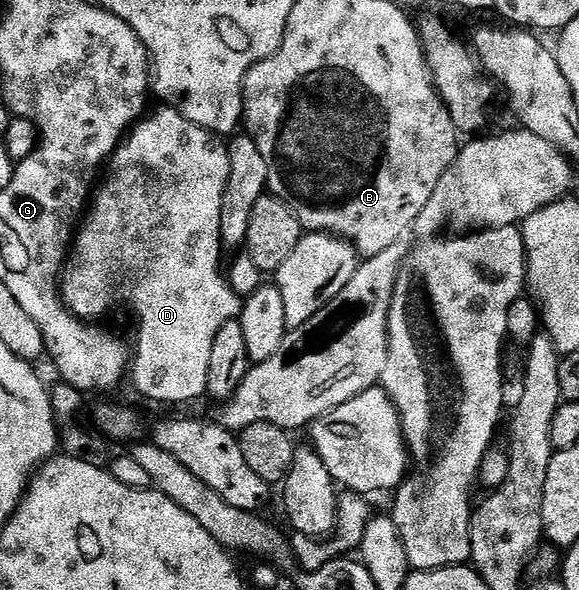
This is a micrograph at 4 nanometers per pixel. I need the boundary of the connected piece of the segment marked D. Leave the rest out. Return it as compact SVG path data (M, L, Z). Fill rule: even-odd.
M171 108L163 109L156 111L153 109L147 116L141 118L128 131L112 154L110 165L107 167L108 175L105 176L100 191L98 191L99 186L95 191L90 202L90 209L71 243L70 253L64 263L62 297L68 309L76 317L85 320L104 320L100 318L106 317L115 306L120 306L125 302L136 313L136 346L134 342L134 357L130 362L130 382L132 378L137 392L153 398L156 402L192 402L195 398L205 397L210 376L210 352L214 352L214 338L218 336L218 332L227 322L239 319L242 309L240 295L233 292L227 277L222 273L222 268L220 272L222 200L226 192L226 184L230 180L229 143L221 135L214 134L210 130L203 130L198 124L186 120L180 111Z

